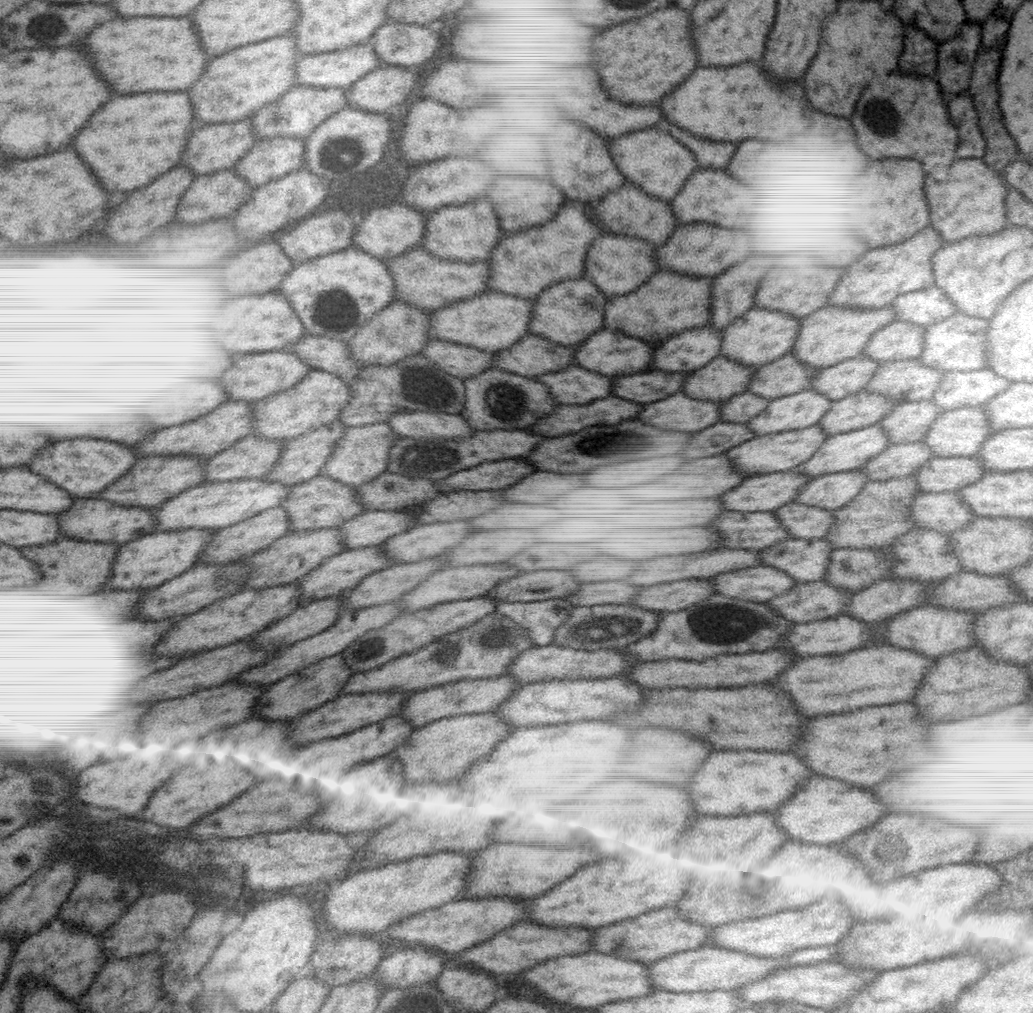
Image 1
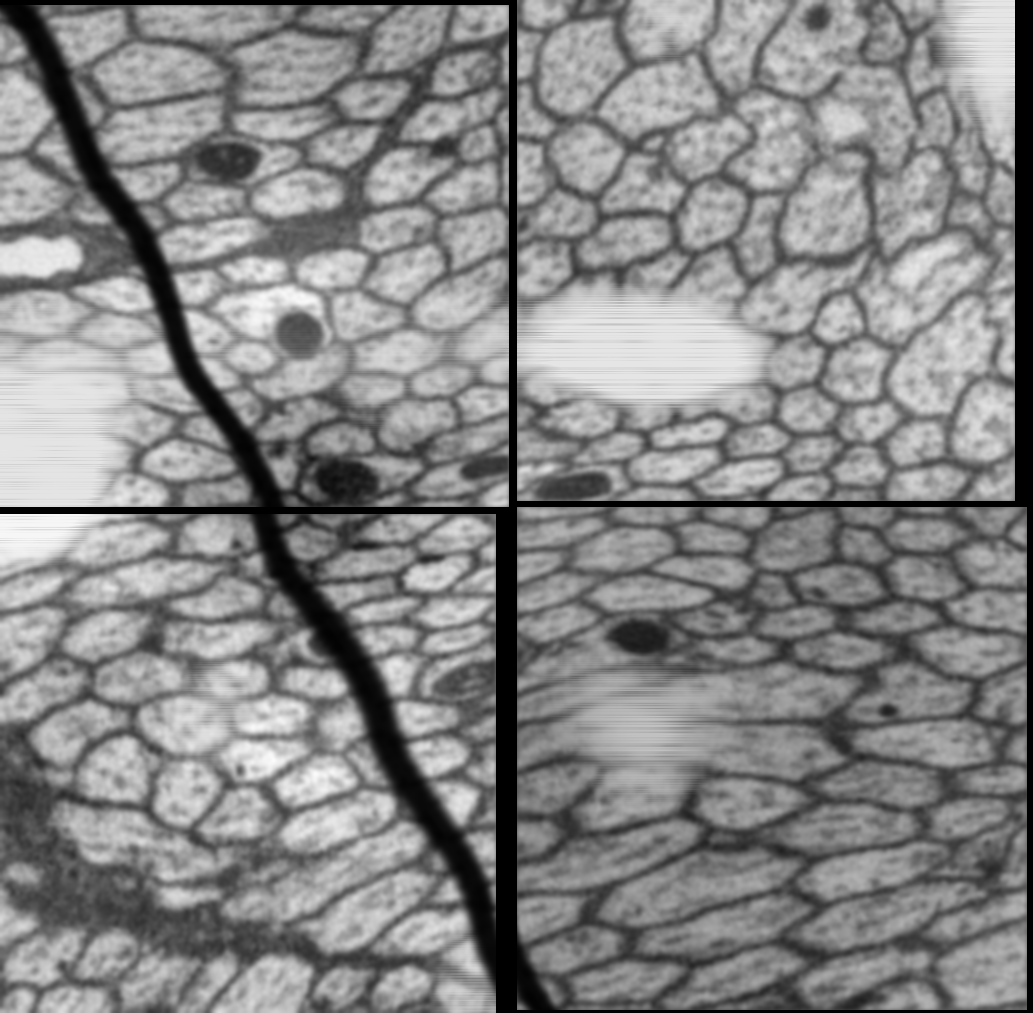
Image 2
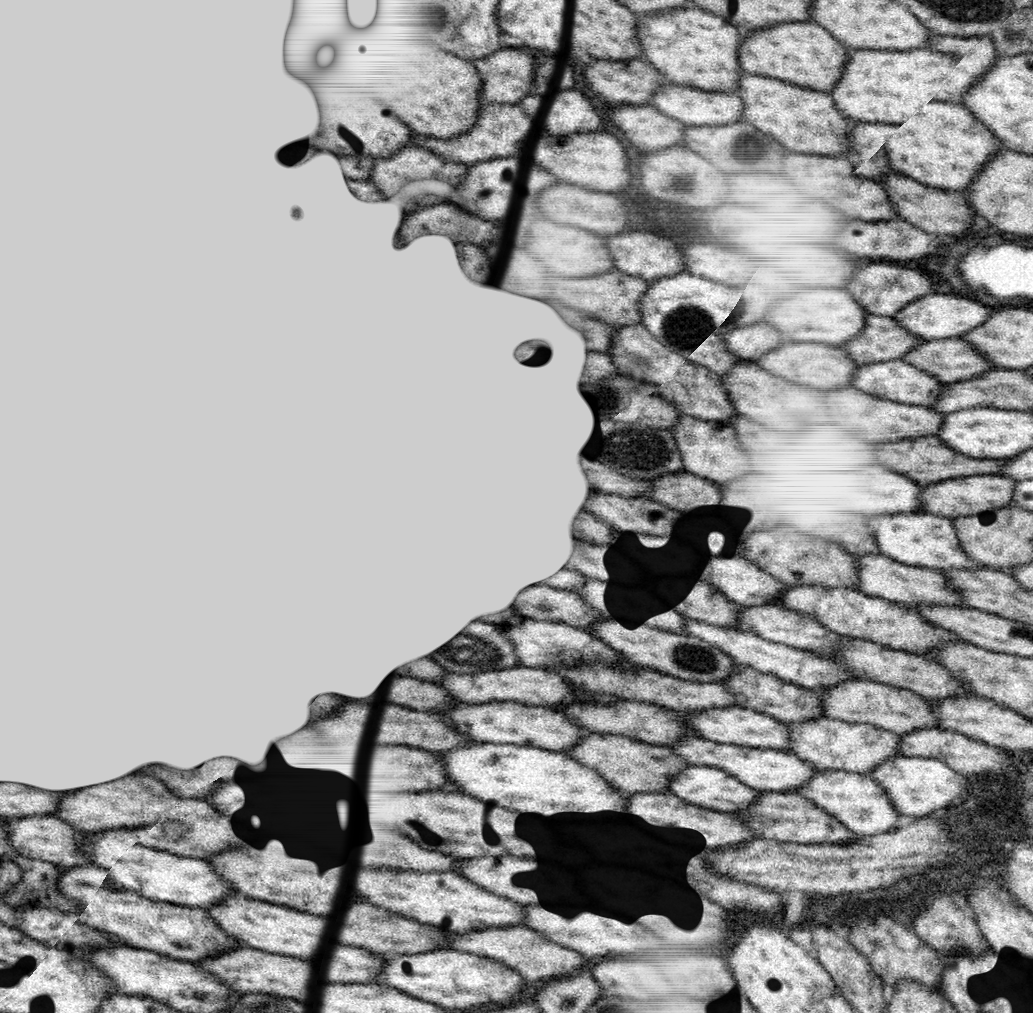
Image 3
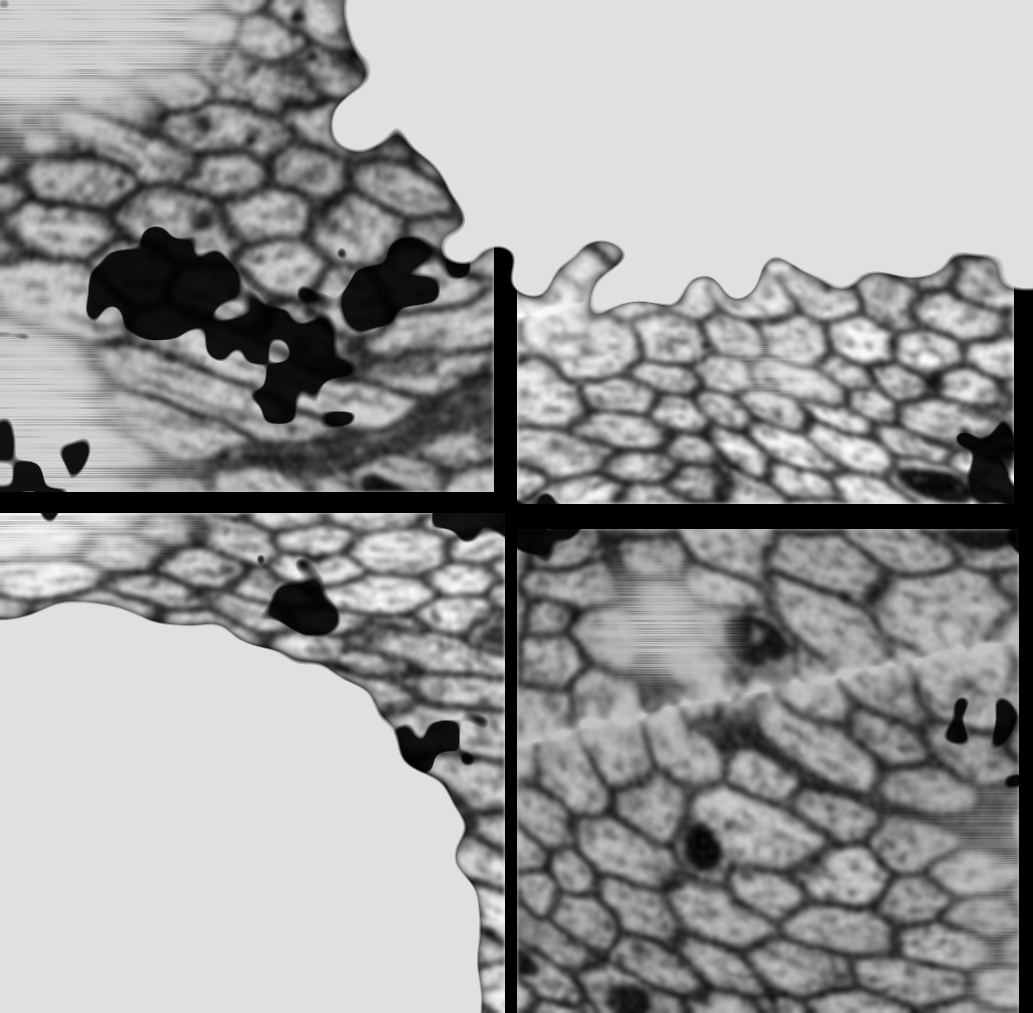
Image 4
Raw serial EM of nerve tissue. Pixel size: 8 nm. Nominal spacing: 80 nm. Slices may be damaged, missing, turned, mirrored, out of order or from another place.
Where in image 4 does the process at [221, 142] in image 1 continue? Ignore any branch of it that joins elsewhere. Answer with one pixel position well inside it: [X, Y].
[892, 689]

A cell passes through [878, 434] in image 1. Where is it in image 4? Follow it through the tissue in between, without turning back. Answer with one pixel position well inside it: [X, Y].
[794, 449]

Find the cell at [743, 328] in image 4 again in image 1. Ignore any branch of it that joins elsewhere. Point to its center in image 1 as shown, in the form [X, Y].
[897, 341]

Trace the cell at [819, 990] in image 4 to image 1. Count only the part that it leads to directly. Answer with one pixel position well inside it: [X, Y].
[316, 401]

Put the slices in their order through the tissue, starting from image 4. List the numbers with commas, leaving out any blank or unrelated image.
4, 2, 3, 1

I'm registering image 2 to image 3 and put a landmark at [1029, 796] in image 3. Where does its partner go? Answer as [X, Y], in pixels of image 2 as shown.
[30, 779]

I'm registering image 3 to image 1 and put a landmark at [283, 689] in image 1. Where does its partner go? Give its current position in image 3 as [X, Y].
[772, 687]

